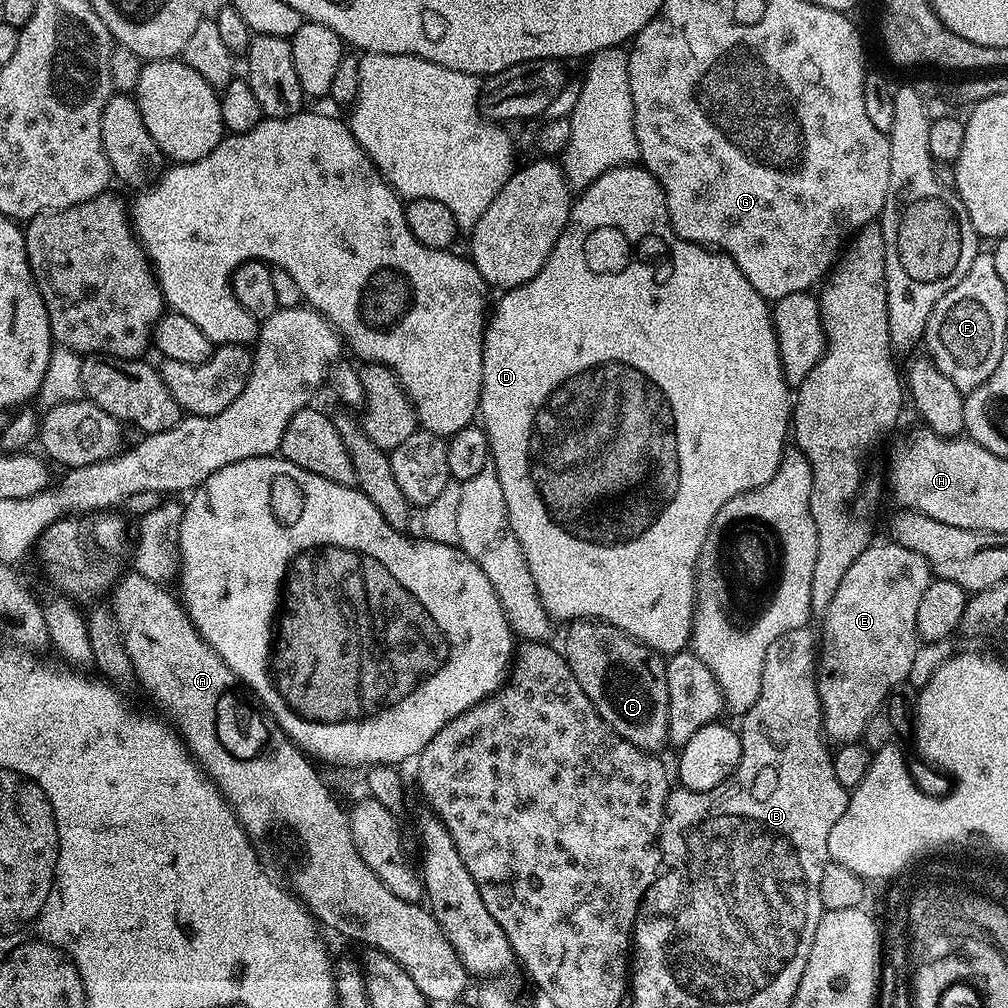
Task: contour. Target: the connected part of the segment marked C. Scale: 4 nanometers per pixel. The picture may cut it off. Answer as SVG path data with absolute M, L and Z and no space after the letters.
M587 618L567 625L562 651L568 659L578 686L586 690L586 698L594 702L594 710L614 729L643 752L659 753L660 747L668 744L668 715L670 714L670 694L666 690L666 660L661 653L652 651L640 640L626 635L621 628Z

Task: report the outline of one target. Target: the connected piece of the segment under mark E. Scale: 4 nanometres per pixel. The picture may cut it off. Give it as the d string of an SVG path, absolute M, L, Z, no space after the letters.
M873 542L858 554L854 566L842 577L834 602L822 614L824 625L818 628L816 685L824 715L824 734L836 746L854 744L863 737L872 715L885 707L888 692L894 691L916 664L918 606L926 586L934 579L932 568L922 554L914 554L914 550L906 550L906 546L895 542L887 543Z

